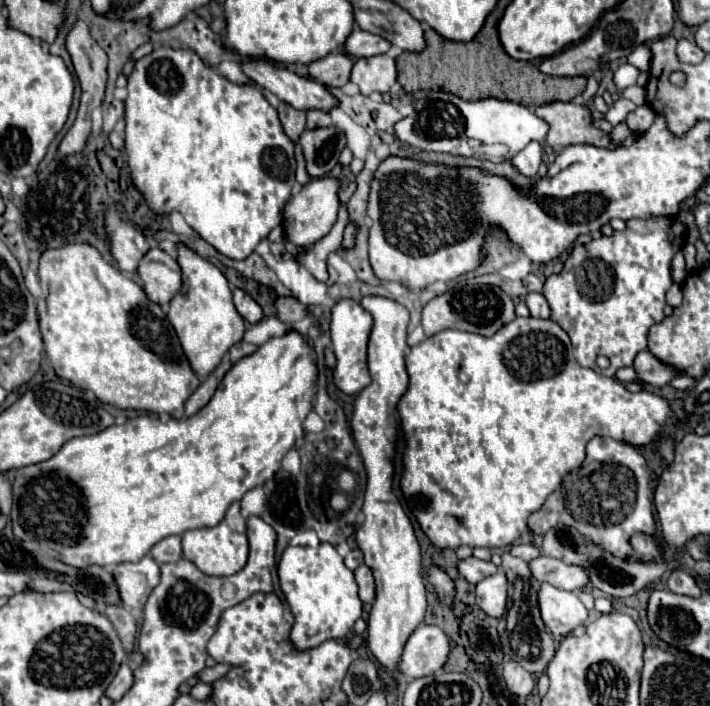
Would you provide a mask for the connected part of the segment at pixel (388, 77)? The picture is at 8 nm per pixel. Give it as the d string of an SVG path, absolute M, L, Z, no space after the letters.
M387 54L371 56L371 58L359 58L353 64L351 82L355 82L363 94L385 94L391 90L391 86L397 82L397 68L395 60Z

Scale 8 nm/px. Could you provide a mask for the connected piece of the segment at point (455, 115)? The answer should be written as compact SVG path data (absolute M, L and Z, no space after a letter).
M425 90L425 92L419 92L419 96L415 96L413 108L415 112L411 116L395 122L395 136L403 144L425 150L425 152L445 152L453 156L465 156L465 158L473 156L481 160L501 162L503 158L497 158L497 156L489 156L489 158L479 156L471 148L469 142L479 140L485 144L503 144L507 148L505 160L509 160L513 154L523 150L523 146L527 146L531 140L545 142L549 132L547 122L535 116L533 110L509 100L483 98L483 100L467 102L445 90Z

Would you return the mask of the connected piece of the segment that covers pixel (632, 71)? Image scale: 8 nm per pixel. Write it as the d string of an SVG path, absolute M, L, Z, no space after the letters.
M621 64L619 70L617 70L615 76L613 76L613 82L615 82L615 86L617 86L619 90L623 90L623 88L627 88L627 86L633 86L635 80L637 80L637 76L639 76L639 70L637 70L635 66L631 66L631 64Z

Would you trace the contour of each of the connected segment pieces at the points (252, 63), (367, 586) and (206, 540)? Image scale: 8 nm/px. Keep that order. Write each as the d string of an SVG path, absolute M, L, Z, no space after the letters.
M249 60L241 64L245 76L261 88L273 92L279 100L295 106L297 110L331 110L337 102L329 90L313 78L297 76L285 66L277 66L269 60Z
M363 564L353 574L355 574L355 582L359 586L359 598L365 604L371 604L375 600L375 578L373 578L371 570Z
M233 502L225 518L213 528L187 530L181 536L183 556L191 560L203 574L209 576L231 576L239 572L247 562L247 536L245 536L245 518L239 512L239 502Z

